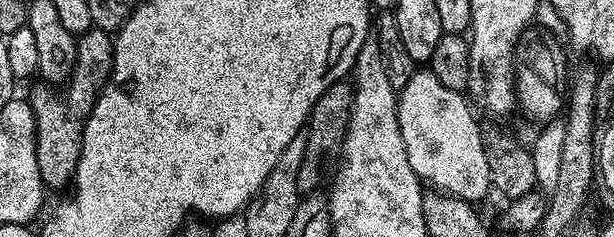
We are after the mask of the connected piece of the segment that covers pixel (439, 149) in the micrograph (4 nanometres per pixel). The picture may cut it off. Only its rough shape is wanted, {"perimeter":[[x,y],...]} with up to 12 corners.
{"perimeter":[[414,70],[397,97],[422,184],[476,204],[491,191],[462,92]]}

